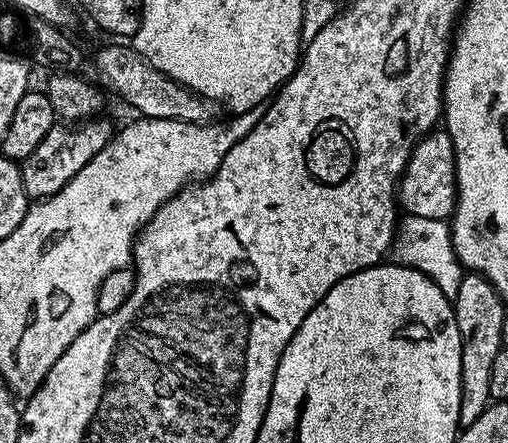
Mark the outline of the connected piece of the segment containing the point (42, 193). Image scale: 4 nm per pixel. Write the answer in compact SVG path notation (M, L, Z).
M107 116L71 125L56 124L45 136L45 140L41 140L37 148L33 148L31 155L22 159L23 179L28 199L48 198L61 192L61 188L65 188L65 184L69 184L69 180L73 180L73 176L77 176L77 172L81 172L81 168L85 168L85 164L89 164L89 160L97 156L97 152L101 152L111 143L112 137L113 129L111 130L111 122Z

